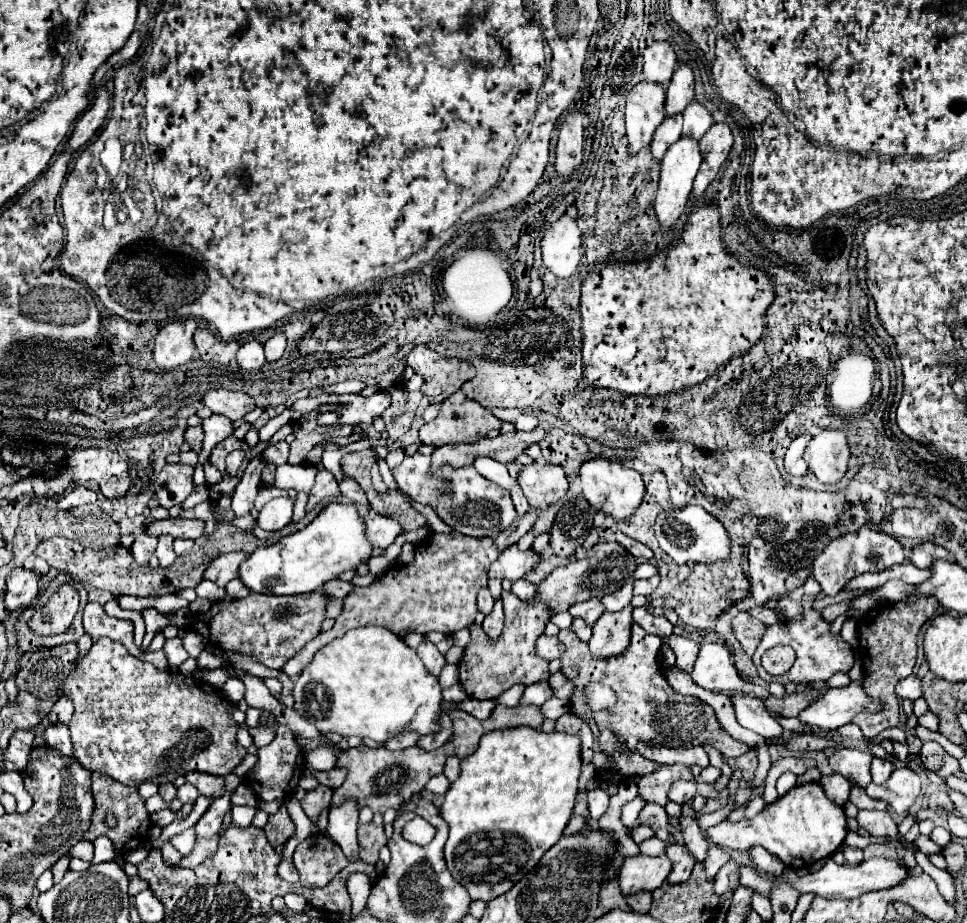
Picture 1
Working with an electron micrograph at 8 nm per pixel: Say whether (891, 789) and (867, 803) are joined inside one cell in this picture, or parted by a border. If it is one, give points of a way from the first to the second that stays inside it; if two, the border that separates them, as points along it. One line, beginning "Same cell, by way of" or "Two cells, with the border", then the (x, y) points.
Two cells, with the border (866, 789), (868, 796), (886, 802), (888, 810)

